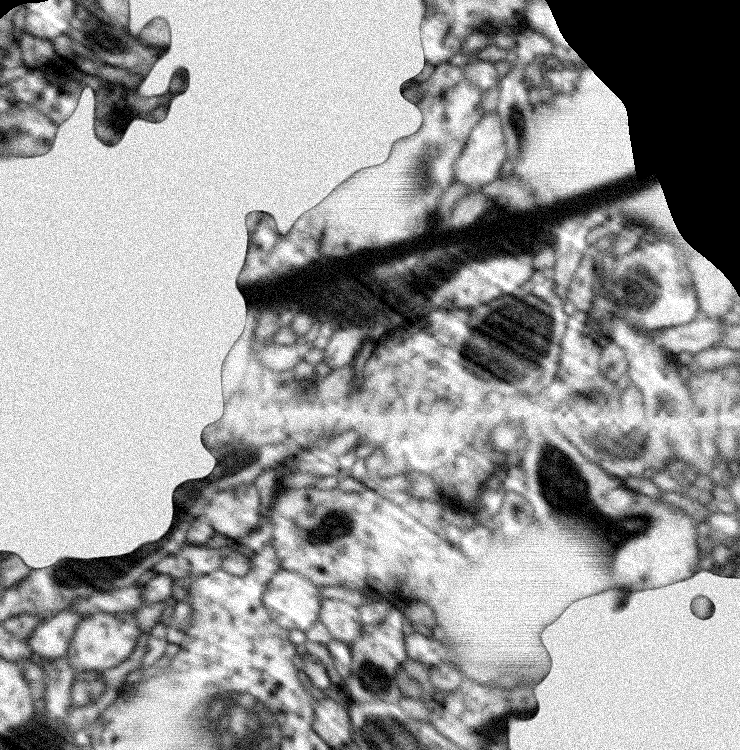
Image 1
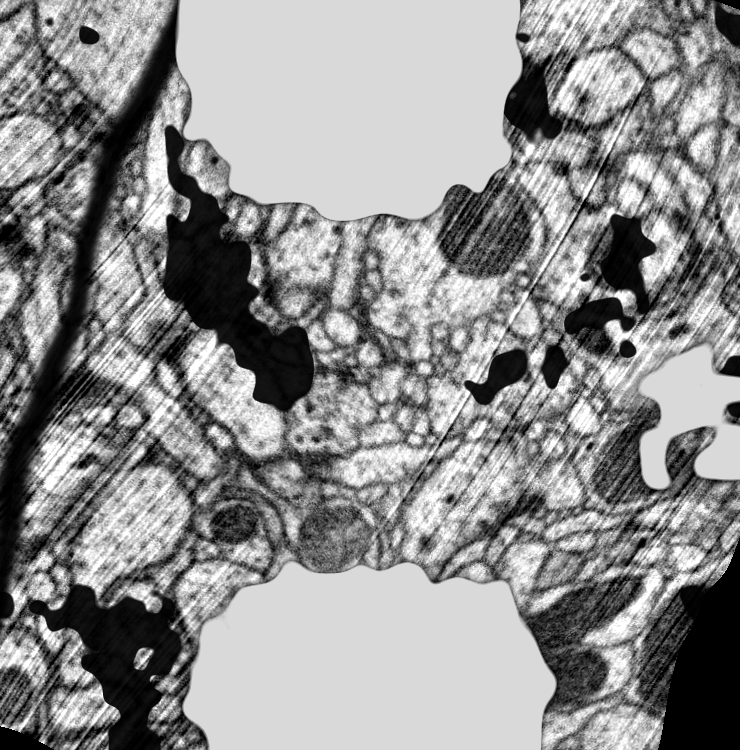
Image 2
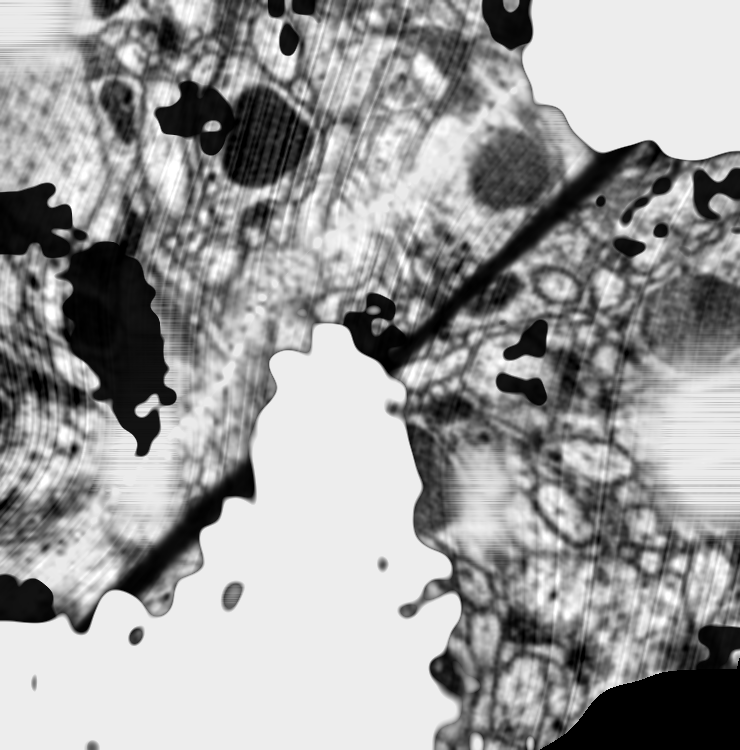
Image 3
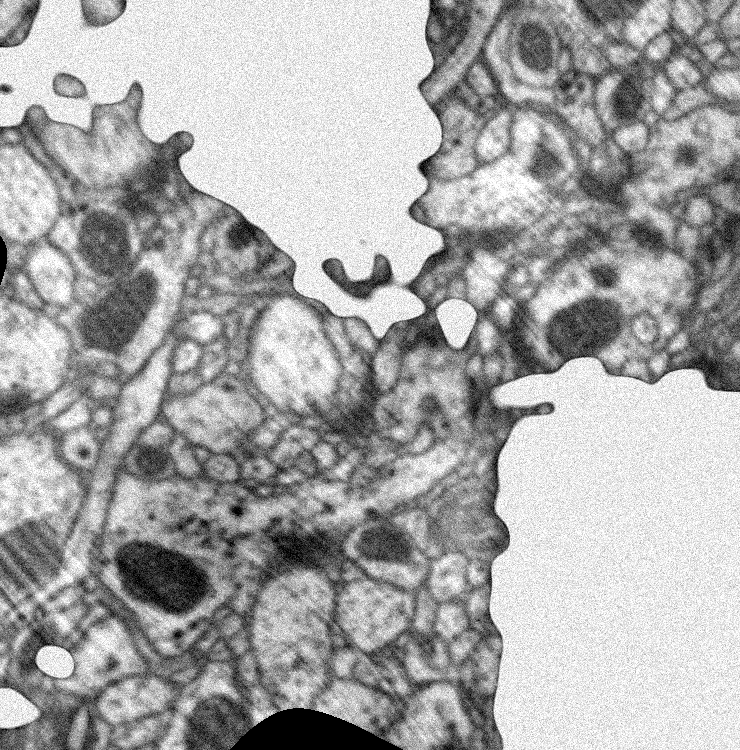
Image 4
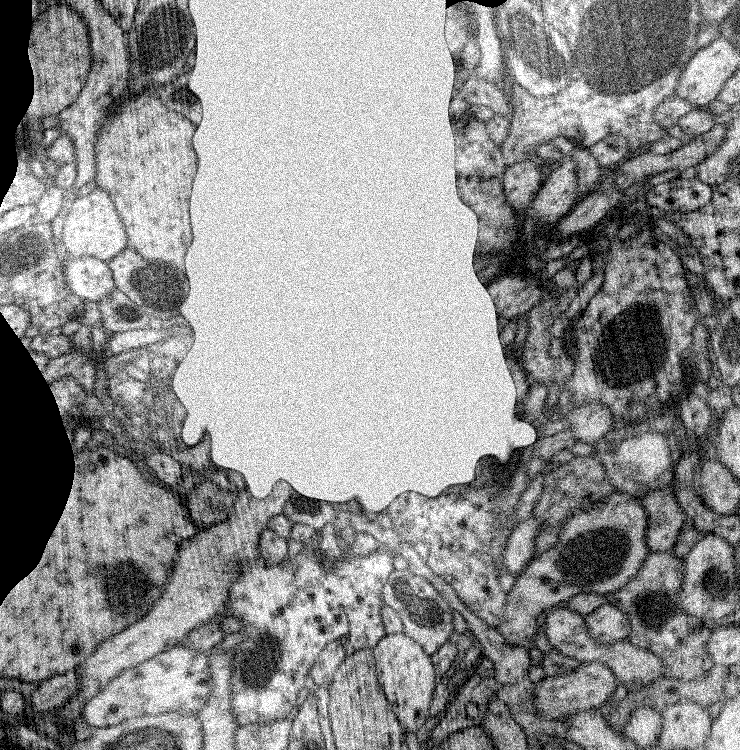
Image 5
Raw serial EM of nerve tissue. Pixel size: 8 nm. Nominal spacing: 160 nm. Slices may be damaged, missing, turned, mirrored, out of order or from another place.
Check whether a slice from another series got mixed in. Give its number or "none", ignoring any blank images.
none

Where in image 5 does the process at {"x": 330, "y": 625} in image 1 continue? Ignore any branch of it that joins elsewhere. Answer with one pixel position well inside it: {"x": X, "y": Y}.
{"x": 666, "y": 521}

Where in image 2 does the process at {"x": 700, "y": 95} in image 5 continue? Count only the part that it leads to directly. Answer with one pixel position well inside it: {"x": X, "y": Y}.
{"x": 594, "y": 87}

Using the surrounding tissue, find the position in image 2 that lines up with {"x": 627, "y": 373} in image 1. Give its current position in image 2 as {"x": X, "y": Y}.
{"x": 613, "y": 183}

